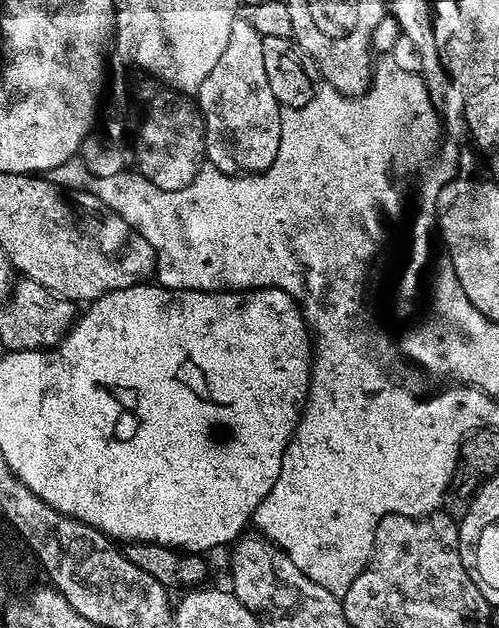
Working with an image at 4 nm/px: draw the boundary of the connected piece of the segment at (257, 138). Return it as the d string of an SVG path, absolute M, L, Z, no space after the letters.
M235 17L220 61L216 61L212 73L204 77L204 85L196 92L204 125L205 162L225 175L266 171L276 161L283 108L272 97L272 89L268 89L262 37L249 18Z

